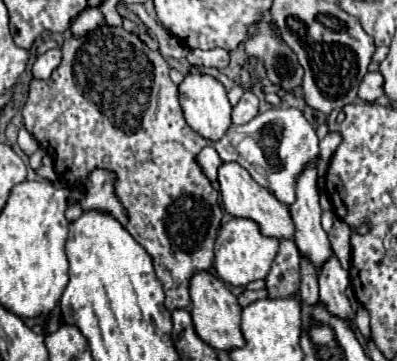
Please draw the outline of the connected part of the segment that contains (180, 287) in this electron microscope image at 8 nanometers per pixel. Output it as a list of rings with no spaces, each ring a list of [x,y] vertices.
[[[102,26],[90,34],[86,34],[84,38],[70,38],[62,44],[62,64],[54,70],[54,74],[48,80],[32,80],[30,82],[30,94],[28,100],[22,108],[22,116],[24,116],[24,128],[40,142],[40,146],[52,156],[54,160],[54,170],[58,174],[60,180],[64,180],[70,188],[74,186],[82,186],[82,180],[86,178],[86,174],[90,174],[94,168],[108,168],[112,170],[118,180],[116,180],[116,194],[120,198],[120,202],[124,204],[126,212],[128,212],[128,224],[126,230],[132,234],[132,238],[152,256],[154,262],[154,270],[158,280],[164,286],[166,292],[166,308],[172,312],[176,308],[190,308],[192,300],[190,300],[190,278],[198,272],[210,270],[212,262],[214,262],[214,240],[218,238],[220,232],[220,220],[222,220],[222,210],[218,206],[218,192],[212,188],[210,180],[204,176],[204,172],[200,170],[200,166],[196,164],[196,156],[198,152],[208,146],[210,142],[204,140],[202,136],[198,136],[184,120],[182,116],[182,104],[178,100],[178,86],[170,80],[170,66],[166,64],[166,60],[162,58],[160,52],[152,52],[144,42],[138,40],[136,34],[126,32],[124,28],[112,28],[112,26]]]

